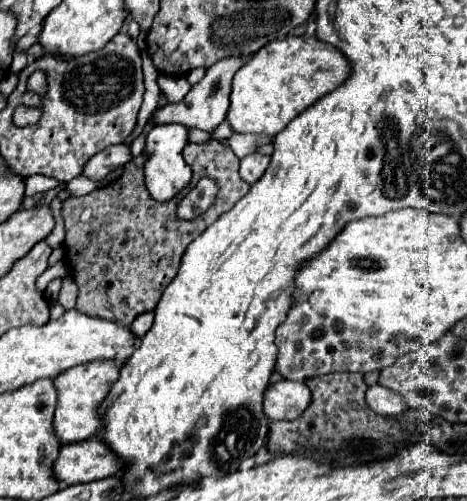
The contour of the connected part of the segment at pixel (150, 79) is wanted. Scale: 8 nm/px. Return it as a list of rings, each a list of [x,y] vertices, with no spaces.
[[[143,54],[143,74],[145,74],[145,94],[143,94],[143,106],[141,106],[139,118],[137,118],[139,132],[143,132],[147,118],[151,116],[151,112],[157,108],[157,102],[159,102],[159,86],[157,86],[159,72],[155,70],[149,54]]]

